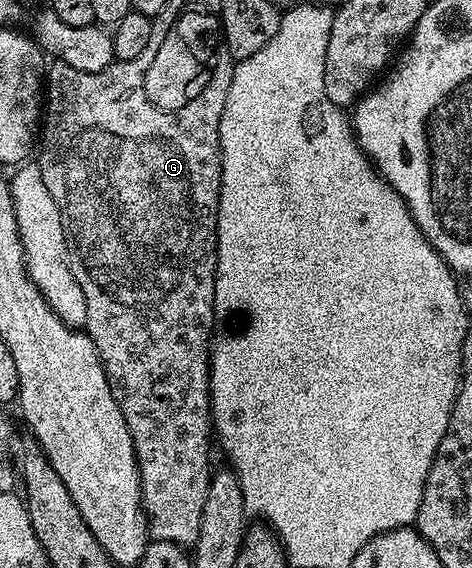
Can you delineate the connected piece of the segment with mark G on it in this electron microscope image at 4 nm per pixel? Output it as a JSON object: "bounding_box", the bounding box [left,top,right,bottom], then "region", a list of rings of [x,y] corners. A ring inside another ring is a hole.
{"bounding_box":[37,29,233,547],"region":[[[151,29],[149,43],[145,47],[145,51],[141,51],[141,55],[137,55],[137,59],[129,59],[128,61],[116,60],[107,69],[102,69],[100,73],[77,71],[77,67],[69,67],[64,61],[55,61],[46,66],[45,112],[41,117],[41,136],[37,141],[37,157],[39,153],[37,164],[41,171],[41,179],[45,179],[45,187],[48,189],[49,195],[53,195],[53,203],[57,203],[57,211],[61,211],[61,227],[65,231],[67,262],[73,271],[73,279],[77,279],[77,283],[81,283],[81,291],[85,291],[85,319],[87,320],[85,332],[87,338],[97,347],[97,355],[101,359],[103,370],[109,379],[109,387],[113,391],[113,399],[117,401],[117,407],[121,409],[121,415],[125,417],[129,435],[133,439],[135,458],[139,464],[139,486],[141,487],[141,495],[143,496],[143,512],[147,515],[147,527],[150,536],[157,541],[168,541],[169,543],[177,543],[184,547],[191,547],[194,546],[195,540],[197,539],[197,531],[201,527],[201,511],[205,507],[205,495],[207,494],[207,488],[211,482],[213,472],[213,464],[211,465],[211,441],[213,445],[213,426],[211,424],[211,338],[215,327],[215,232],[217,231],[217,211],[219,210],[219,192],[221,191],[219,128],[221,127],[221,111],[225,111],[225,99],[229,95],[233,59],[221,59],[221,57],[219,57],[221,53],[227,50],[226,45],[222,43],[217,47],[207,47],[209,55],[205,55],[205,59],[210,69],[212,68],[211,74],[207,74],[210,70],[207,65],[195,67],[193,77],[187,77],[187,83],[185,83],[185,87],[183,87],[183,101],[181,101],[181,105],[177,105],[177,107],[163,107],[163,105],[159,105],[159,103],[149,95],[149,91],[147,91],[147,73],[145,73],[145,67],[147,67],[149,59],[153,57],[153,35],[154,37],[165,37],[164,32],[160,32],[160,29]]]}

